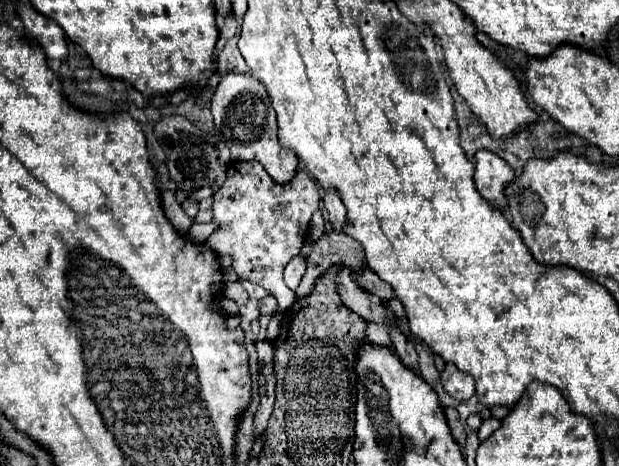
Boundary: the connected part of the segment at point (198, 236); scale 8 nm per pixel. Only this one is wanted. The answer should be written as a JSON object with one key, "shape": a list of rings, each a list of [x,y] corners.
{"shape":[[[193,224],[187,231],[185,236],[193,240],[193,242],[205,242],[209,238],[209,234],[213,234],[215,224]]]}

